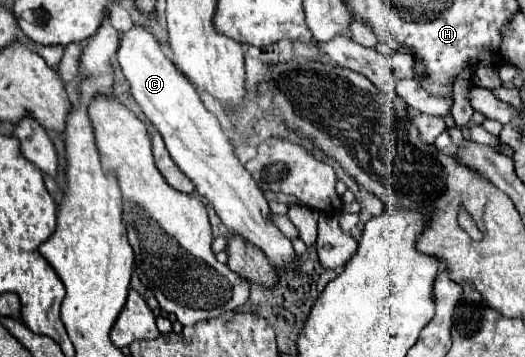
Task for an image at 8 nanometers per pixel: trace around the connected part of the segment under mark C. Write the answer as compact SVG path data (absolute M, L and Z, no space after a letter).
M134 25L130 31L120 35L116 55L122 73L130 83L130 95L162 135L174 163L196 185L196 191L214 205L228 231L240 233L246 241L254 243L278 267L290 265L294 261L292 243L274 223L268 221L270 209L260 187L238 161L234 149L230 149L230 141L216 115L204 107L192 83L172 67L156 37L146 27Z

